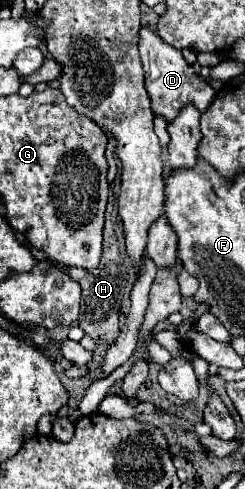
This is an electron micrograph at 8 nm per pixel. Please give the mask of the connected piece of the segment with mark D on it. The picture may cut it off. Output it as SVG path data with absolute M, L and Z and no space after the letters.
M142 27L140 31L140 57L146 73L146 89L152 99L152 111L164 115L168 121L172 121L178 113L180 107L192 103L196 105L202 113L210 107L216 91L198 77L198 73L192 69L192 65L186 63L182 53L168 43L164 43L156 33L152 33L148 27Z

